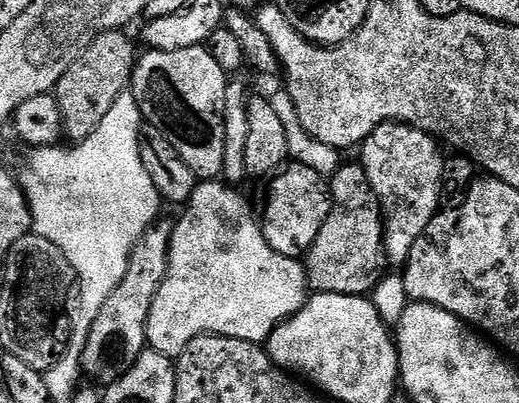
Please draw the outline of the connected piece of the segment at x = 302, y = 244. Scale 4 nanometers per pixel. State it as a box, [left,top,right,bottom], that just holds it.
[261,161,331,259]

